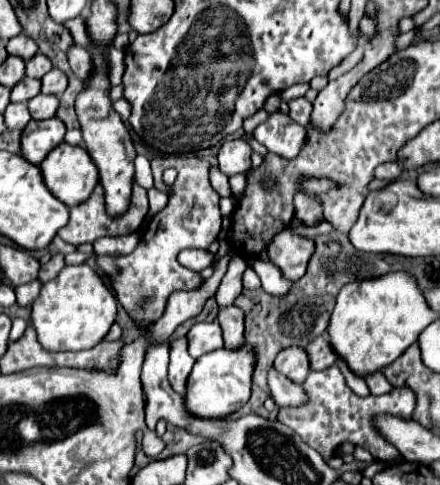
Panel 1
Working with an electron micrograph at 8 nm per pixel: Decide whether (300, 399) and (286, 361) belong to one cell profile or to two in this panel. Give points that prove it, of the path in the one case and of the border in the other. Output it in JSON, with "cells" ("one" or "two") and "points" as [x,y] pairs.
{"cells":"two","points":[[273,367],[279,373],[281,373],[281,375],[284,375],[287,379],[293,381],[293,383],[303,384]]}

